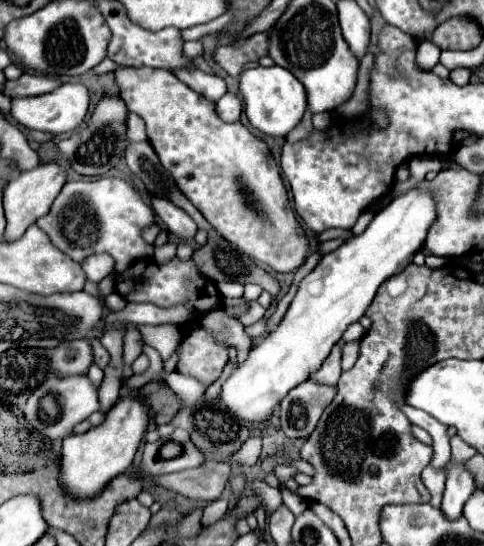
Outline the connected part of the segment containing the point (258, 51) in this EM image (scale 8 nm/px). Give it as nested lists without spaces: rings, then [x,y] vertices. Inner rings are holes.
[[[260,32],[250,38],[238,40],[230,46],[218,46],[214,52],[214,60],[230,76],[238,78],[246,62],[258,62],[266,54],[268,54],[268,34]]]

